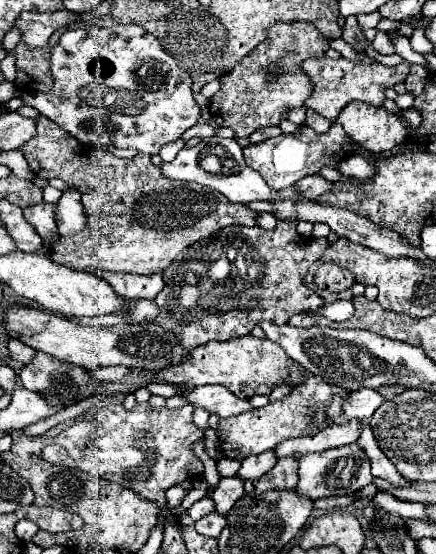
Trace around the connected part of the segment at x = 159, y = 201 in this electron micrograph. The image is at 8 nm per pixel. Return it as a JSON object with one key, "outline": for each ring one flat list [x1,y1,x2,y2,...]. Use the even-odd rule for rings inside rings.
{"outline":[[41,117,37,121,37,135,21,149,37,177,59,177,69,185,91,187,91,193,81,199,87,227,75,235,57,239,55,247,51,247,51,261,59,265,75,271,89,271,91,265,95,273,163,273,177,253,191,243,227,225,255,225,255,211,227,201,217,191,211,193,209,187,163,177,149,155,137,153,131,159,119,159,97,147,89,147,83,155,83,145,67,135,57,123]]}

